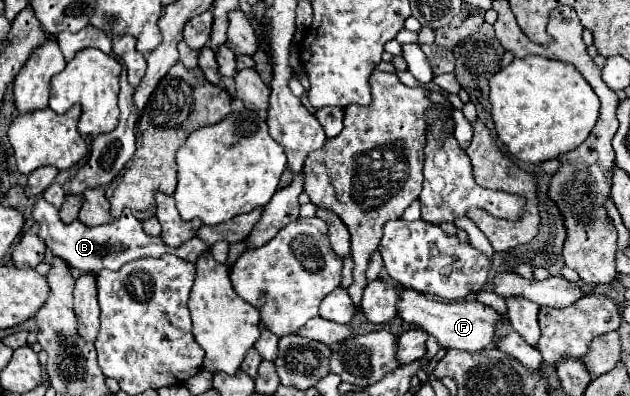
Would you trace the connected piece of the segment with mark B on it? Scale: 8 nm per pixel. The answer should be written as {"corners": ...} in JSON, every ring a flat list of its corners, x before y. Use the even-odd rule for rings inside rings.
{"corners":[[39,198,33,204,33,218,39,224,39,238,47,244,47,248,63,258,67,264,71,264,71,268,87,274,87,272,97,272,97,270,119,270,121,266,125,266,127,262,139,260,139,258,161,258,165,254,175,254,183,260,189,262,197,262,197,256,201,256,203,252,207,252,207,244,203,244,199,238,191,238,185,244,177,246,177,248,169,248,167,244,163,244,163,240,159,236,149,236,145,234,141,222,131,214,129,208,123,210,119,220,101,224,101,226,87,226,81,220,73,220,71,224,63,224,63,220,59,218,59,212,55,206,51,206,49,202,45,202,43,198]]}

